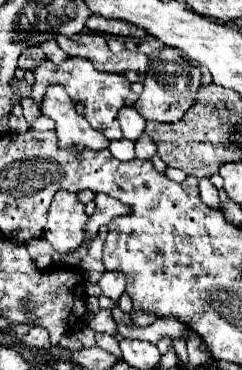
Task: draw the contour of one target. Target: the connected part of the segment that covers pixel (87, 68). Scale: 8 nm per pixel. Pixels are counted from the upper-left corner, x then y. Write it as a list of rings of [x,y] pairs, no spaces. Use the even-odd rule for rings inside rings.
[[[71,57],[65,63],[51,63],[51,61],[43,61],[39,63],[39,67],[33,71],[35,75],[35,85],[33,85],[33,97],[39,103],[43,93],[47,91],[47,85],[59,83],[65,87],[65,91],[69,93],[69,97],[77,103],[83,101],[85,103],[85,119],[91,123],[93,129],[99,129],[109,141],[113,139],[121,139],[121,127],[117,121],[117,113],[123,107],[125,97],[131,93],[131,83],[127,81],[125,75],[115,75],[115,73],[101,73],[97,71],[91,61],[81,59],[81,57]]]

